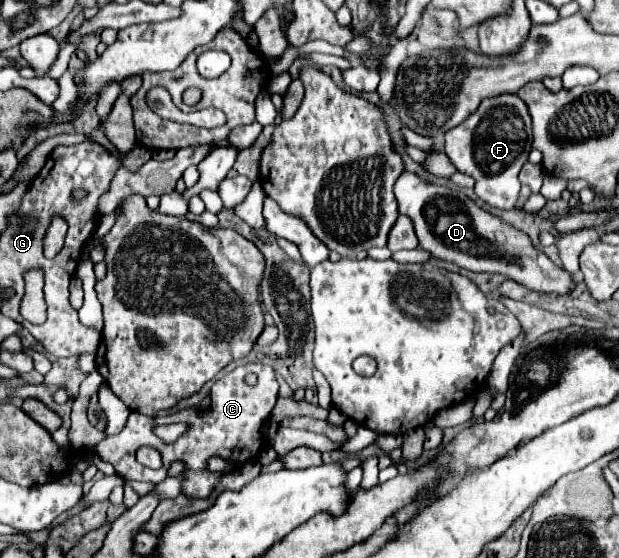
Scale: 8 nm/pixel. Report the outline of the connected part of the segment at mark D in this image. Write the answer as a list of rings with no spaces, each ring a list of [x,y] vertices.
[[[403,171],[395,183],[395,197],[399,201],[399,213],[413,221],[419,245],[433,257],[455,263],[469,271],[503,273],[519,285],[547,295],[567,295],[577,285],[577,279],[565,269],[557,267],[541,249],[533,247],[525,233],[483,211],[457,189],[431,185],[421,181],[417,175]]]

